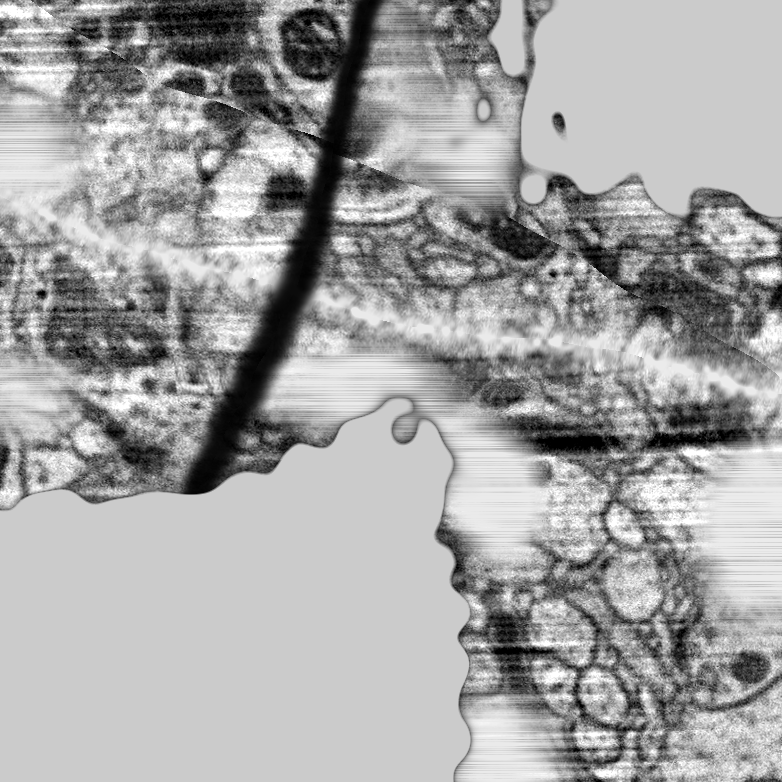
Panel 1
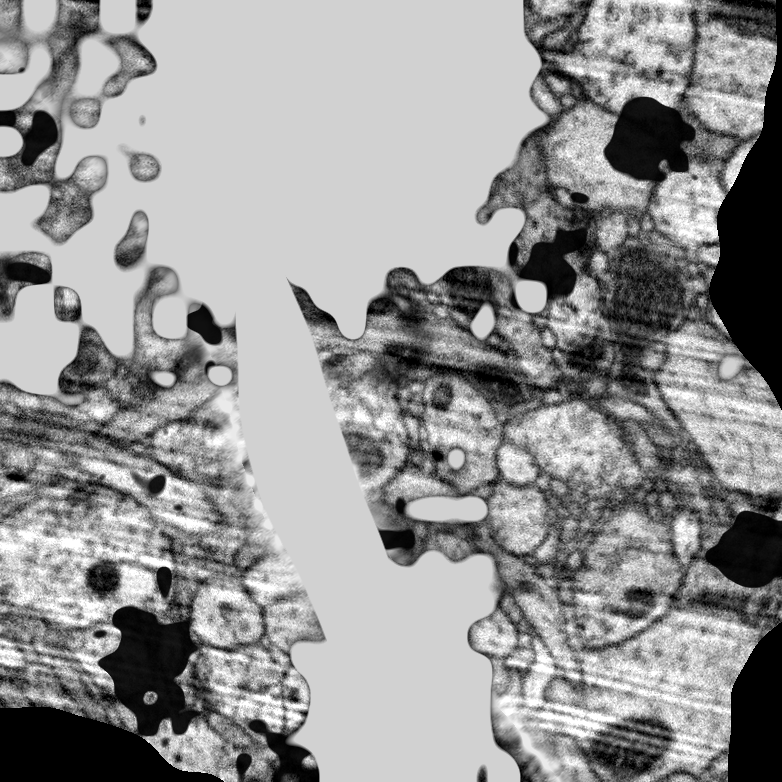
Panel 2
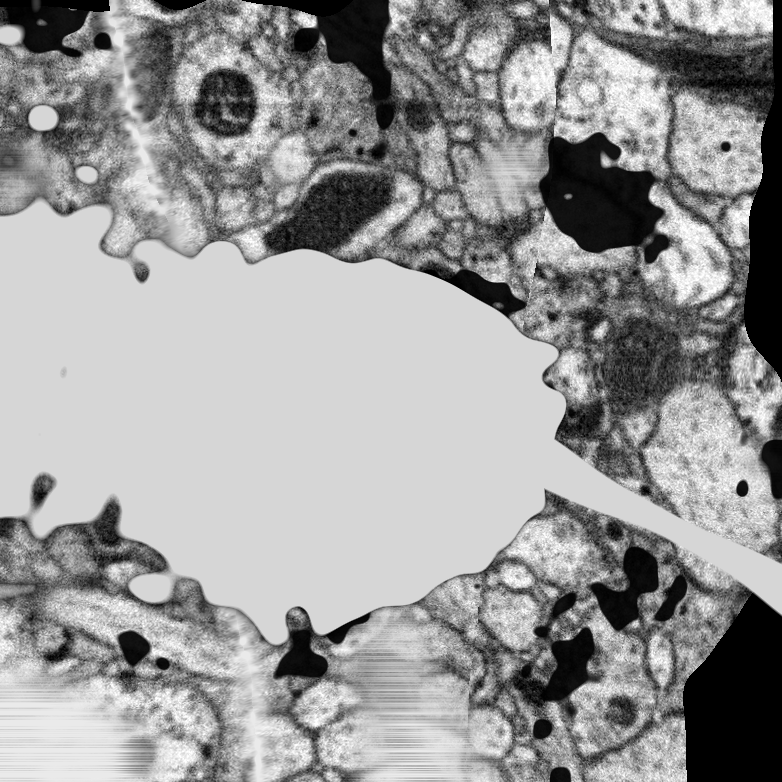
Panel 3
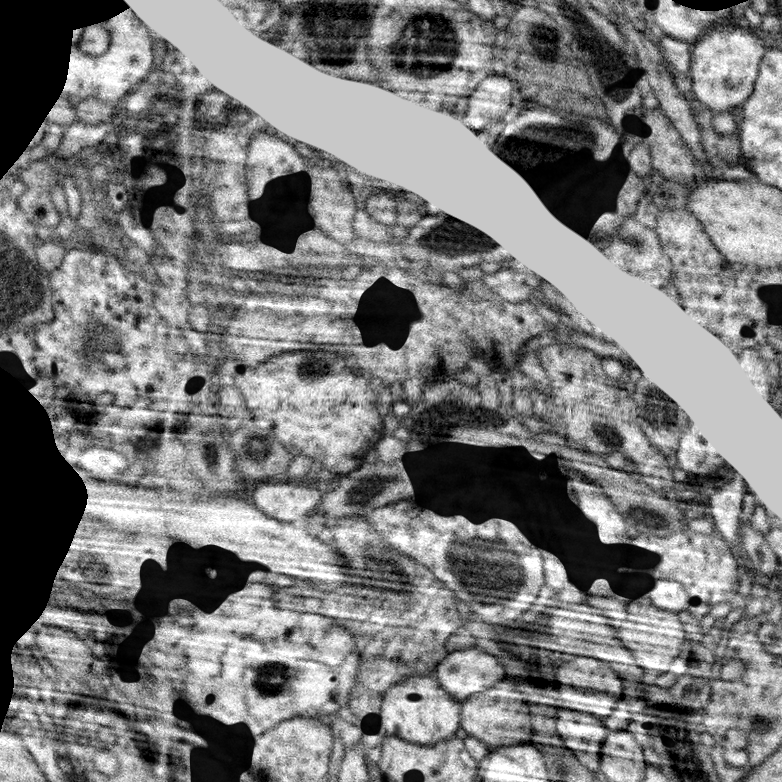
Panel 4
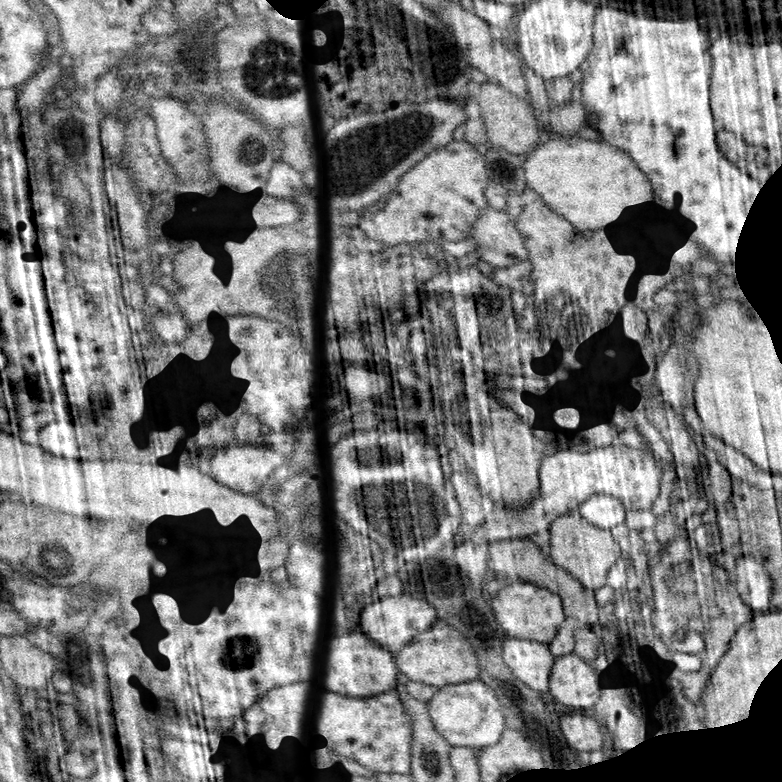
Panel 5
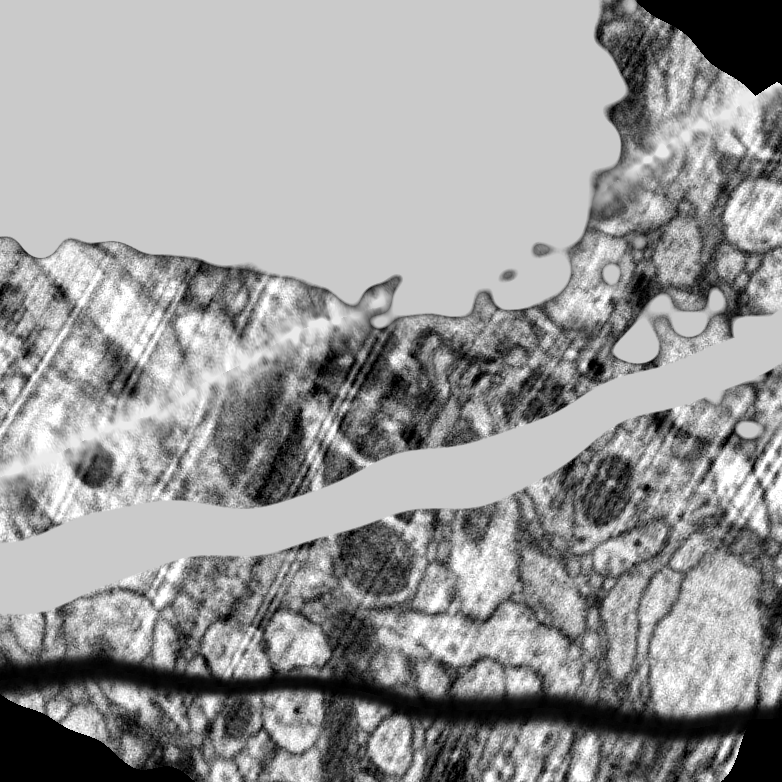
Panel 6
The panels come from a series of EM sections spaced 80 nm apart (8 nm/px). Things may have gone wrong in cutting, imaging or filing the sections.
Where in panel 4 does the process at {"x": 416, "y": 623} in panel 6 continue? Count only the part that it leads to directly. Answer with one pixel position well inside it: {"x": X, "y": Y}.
{"x": 706, "y": 564}

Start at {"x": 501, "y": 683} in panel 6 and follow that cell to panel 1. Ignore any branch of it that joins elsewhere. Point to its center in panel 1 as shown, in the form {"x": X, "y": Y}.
{"x": 633, "y": 585}

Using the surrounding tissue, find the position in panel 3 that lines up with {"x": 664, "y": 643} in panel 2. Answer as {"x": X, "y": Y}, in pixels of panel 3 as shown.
{"x": 656, "y": 757}

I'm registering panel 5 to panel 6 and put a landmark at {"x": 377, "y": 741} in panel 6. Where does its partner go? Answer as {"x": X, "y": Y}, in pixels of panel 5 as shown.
{"x": 557, "y": 689}

